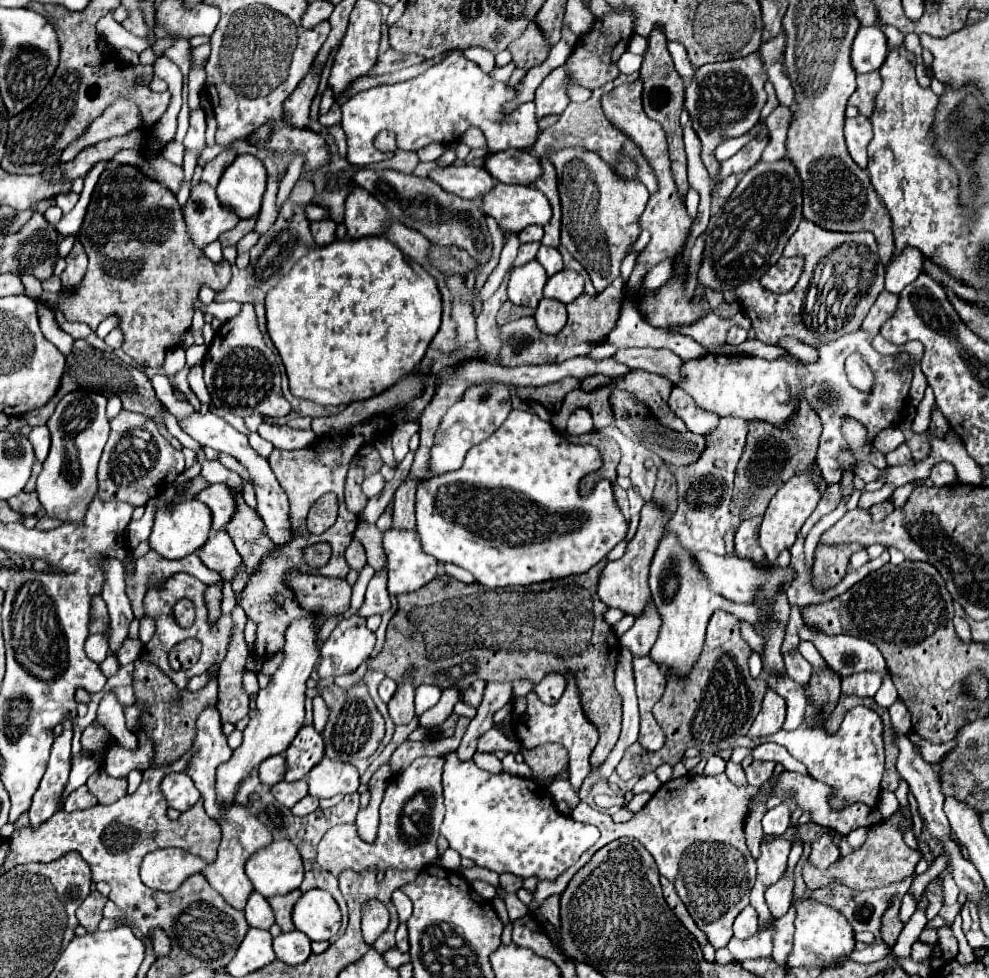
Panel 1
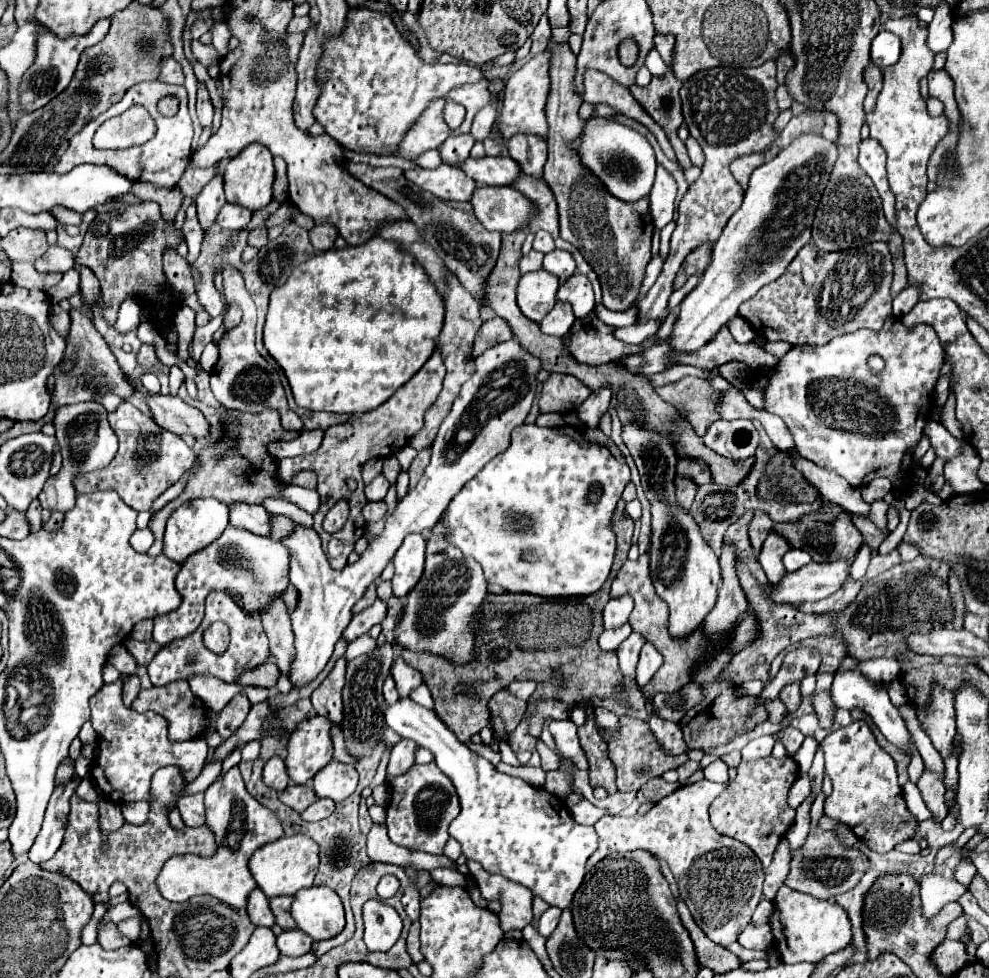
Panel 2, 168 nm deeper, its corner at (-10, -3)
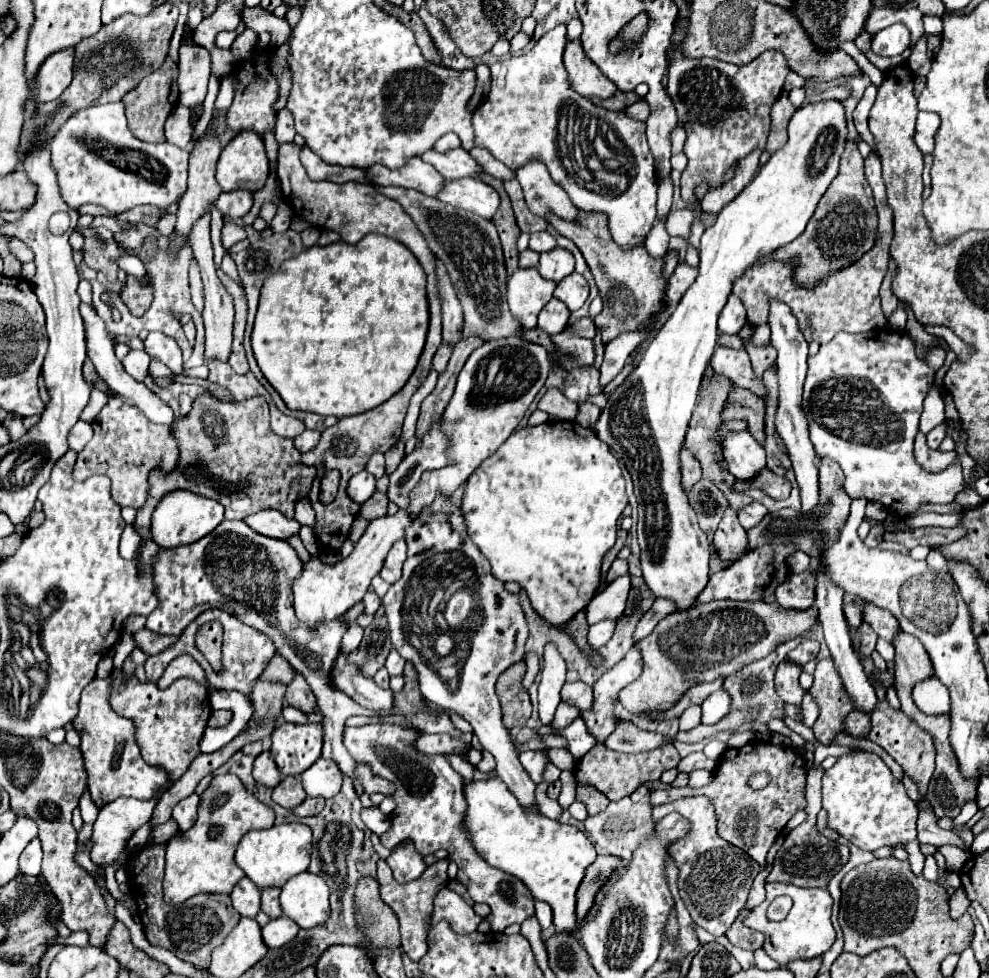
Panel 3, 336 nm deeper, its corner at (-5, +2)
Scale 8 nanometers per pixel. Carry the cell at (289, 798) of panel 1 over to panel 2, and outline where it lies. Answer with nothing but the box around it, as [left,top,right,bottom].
[279,783,317,813]

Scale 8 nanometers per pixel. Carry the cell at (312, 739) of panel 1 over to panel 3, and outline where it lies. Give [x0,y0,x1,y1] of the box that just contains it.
[270,724,322,776]

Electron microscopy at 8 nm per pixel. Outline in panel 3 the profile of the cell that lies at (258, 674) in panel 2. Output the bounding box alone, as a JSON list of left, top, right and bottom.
[262,654,294,684]

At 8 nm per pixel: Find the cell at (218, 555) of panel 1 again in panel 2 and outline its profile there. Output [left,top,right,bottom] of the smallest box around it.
[257,599,293,675]

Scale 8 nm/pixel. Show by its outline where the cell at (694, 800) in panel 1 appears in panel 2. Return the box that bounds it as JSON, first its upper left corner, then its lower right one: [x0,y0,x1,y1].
[587,779,763,947]

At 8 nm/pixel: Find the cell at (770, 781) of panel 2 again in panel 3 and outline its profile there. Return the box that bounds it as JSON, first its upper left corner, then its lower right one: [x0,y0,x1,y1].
[650,740,806,866]

